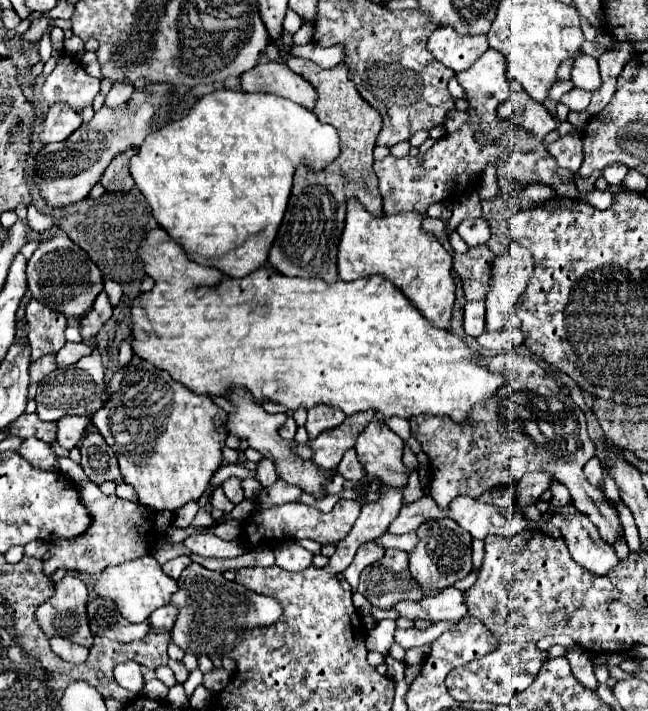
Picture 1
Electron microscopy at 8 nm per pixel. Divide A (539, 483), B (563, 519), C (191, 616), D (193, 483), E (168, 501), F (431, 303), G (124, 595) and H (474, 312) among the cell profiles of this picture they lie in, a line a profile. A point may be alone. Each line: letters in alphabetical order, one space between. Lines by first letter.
A
B
C
D E
F
G
H

